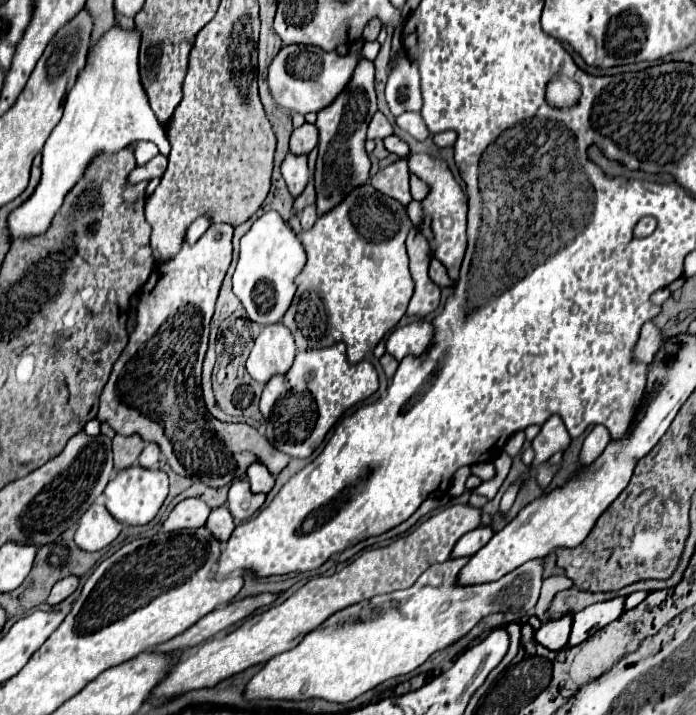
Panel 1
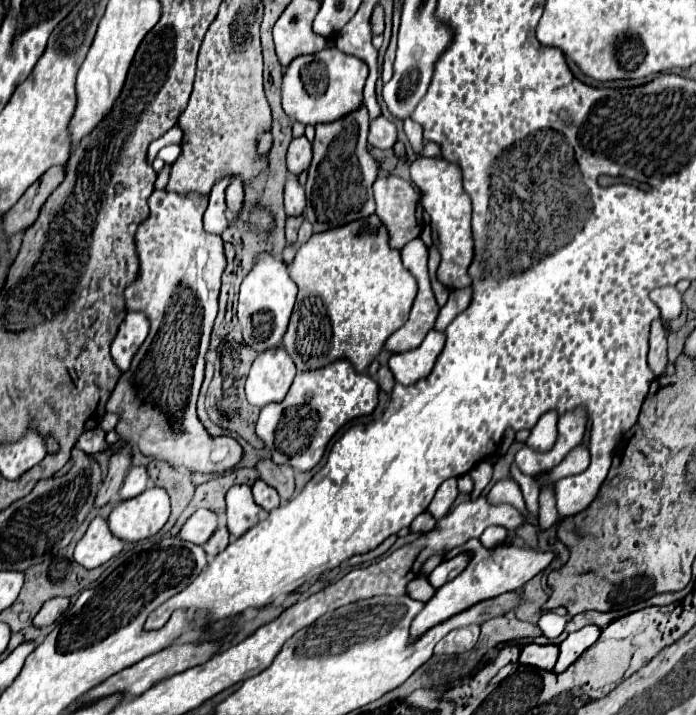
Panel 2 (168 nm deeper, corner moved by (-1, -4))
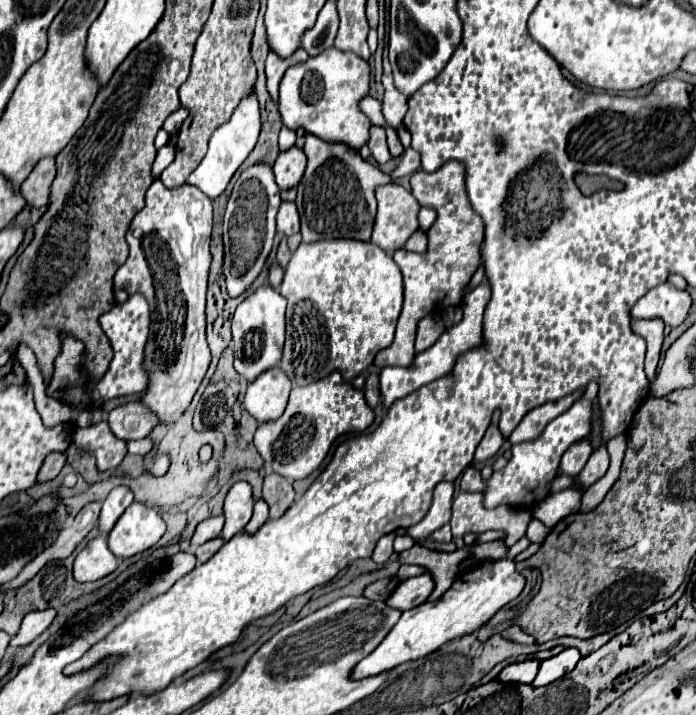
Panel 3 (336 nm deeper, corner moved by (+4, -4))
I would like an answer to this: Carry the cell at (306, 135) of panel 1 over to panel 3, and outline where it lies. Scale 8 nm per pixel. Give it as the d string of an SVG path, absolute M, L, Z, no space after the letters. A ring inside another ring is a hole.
M291 147L287 151L281 151L275 165L273 165L273 173L275 173L275 181L281 189L289 189L295 187L305 171L307 165L307 157L303 153L303 149L299 147Z

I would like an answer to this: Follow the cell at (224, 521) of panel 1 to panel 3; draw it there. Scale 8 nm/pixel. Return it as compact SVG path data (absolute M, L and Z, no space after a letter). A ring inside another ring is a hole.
M215 537L215 539L207 541L207 543L203 543L201 547L197 547L197 549L195 549L195 557L197 557L197 561L199 561L199 563L209 561L209 559L221 549L223 543L225 543L225 541L223 541L221 537Z

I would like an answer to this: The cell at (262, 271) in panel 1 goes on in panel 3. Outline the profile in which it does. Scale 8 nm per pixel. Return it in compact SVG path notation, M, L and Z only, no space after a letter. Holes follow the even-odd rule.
M269 283L257 287L249 297L245 297L233 313L233 349L235 349L235 369L247 381L253 381L259 373L275 367L281 361L283 341L285 341L285 307L287 299Z

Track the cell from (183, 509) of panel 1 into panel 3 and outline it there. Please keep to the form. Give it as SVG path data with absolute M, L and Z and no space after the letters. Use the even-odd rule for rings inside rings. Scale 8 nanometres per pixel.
M223 515L203 519L203 521L195 527L195 533L193 533L191 541L189 541L189 543L191 543L191 551L197 549L199 545L203 545L205 541L213 539L213 537L219 537L219 533L221 533L221 529L223 529L223 523L225 523Z

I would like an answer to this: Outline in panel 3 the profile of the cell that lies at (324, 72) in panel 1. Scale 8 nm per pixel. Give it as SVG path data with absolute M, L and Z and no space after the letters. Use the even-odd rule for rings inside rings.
M329 47L327 51L309 57L305 63L299 63L285 71L283 81L279 85L279 113L283 125L287 125L289 129L303 127L307 133L313 133L325 141L341 141L353 149L359 149L367 143L371 127L371 121L359 109L359 99L367 93L369 93L369 63L355 53L343 53L335 47Z

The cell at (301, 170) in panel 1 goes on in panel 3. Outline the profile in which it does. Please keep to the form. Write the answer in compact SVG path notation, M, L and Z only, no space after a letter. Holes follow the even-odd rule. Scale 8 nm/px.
M283 201L277 213L277 231L283 235L293 235L299 231L299 213L295 203Z

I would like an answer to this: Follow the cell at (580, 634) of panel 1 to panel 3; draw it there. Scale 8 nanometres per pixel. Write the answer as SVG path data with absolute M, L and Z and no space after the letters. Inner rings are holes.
M565 647L559 655L545 659L541 663L541 669L539 669L535 681L533 681L533 687L543 687L543 685L549 685L549 683L561 679L575 667L575 663L579 659L581 659L581 653L575 647Z

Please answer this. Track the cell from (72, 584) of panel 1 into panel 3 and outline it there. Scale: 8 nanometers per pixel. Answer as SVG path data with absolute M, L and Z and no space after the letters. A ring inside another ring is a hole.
M43 609L43 611L33 611L33 613L27 613L23 623L21 623L21 629L19 633L11 639L11 645L13 647L21 647L21 645L29 645L35 637L39 637L49 625L51 621L55 619L57 611L55 609Z

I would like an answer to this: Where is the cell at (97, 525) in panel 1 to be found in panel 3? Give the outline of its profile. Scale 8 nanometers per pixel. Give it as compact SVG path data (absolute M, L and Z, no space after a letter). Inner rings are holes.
M97 535L75 557L73 577L81 583L97 581L115 569L117 569L117 557L109 551L107 539L103 539L103 535Z

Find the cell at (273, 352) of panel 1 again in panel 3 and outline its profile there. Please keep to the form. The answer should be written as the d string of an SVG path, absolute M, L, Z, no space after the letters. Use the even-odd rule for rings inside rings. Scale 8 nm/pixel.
M271 367L259 375L259 379L251 381L245 395L243 407L259 421L271 421L283 415L287 397L291 391L291 381L283 375L281 367Z

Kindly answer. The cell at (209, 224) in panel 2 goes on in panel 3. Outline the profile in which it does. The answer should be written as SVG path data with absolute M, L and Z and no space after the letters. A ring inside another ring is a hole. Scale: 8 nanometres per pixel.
M251 93L247 99L243 99L239 103L239 107L235 109L235 115L225 125L221 125L221 127L215 129L215 135L209 141L207 155L203 157L203 161L199 163L199 167L189 175L187 183L197 185L205 195L209 195L209 199L217 199L225 191L225 187L231 181L233 173L241 167L241 163L253 151L253 147L257 143L257 137L259 137L259 127L261 127L261 121L259 121L259 103L257 103L255 93Z

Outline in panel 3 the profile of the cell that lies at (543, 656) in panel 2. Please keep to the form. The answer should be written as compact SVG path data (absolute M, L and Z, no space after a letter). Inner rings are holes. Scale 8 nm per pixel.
M525 659L517 663L509 663L501 673L499 681L501 683L533 683L537 671L539 671L539 659Z

